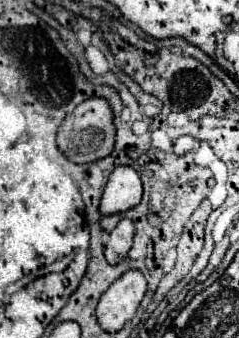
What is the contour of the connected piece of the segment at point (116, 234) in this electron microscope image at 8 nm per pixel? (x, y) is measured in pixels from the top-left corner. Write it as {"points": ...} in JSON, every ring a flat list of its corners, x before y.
{"points":[[121,219,119,225,109,233,107,243,105,243,105,259,107,263,115,265,121,263,133,243,133,235,135,235,135,225,131,219]]}

